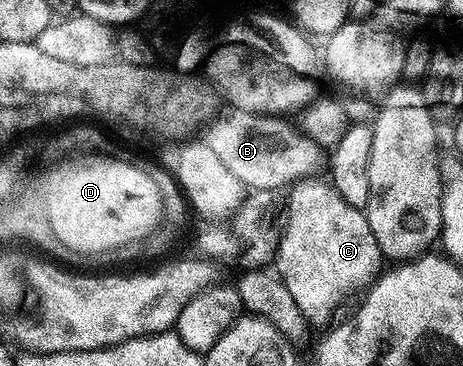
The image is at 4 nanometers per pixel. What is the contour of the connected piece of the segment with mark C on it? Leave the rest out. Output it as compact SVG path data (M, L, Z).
M316 179L298 180L287 189L284 233L276 248L274 263L295 305L312 326L327 325L333 319L332 311L351 292L367 289L382 271L380 247L374 242L370 222L363 211L350 206L327 179Z

